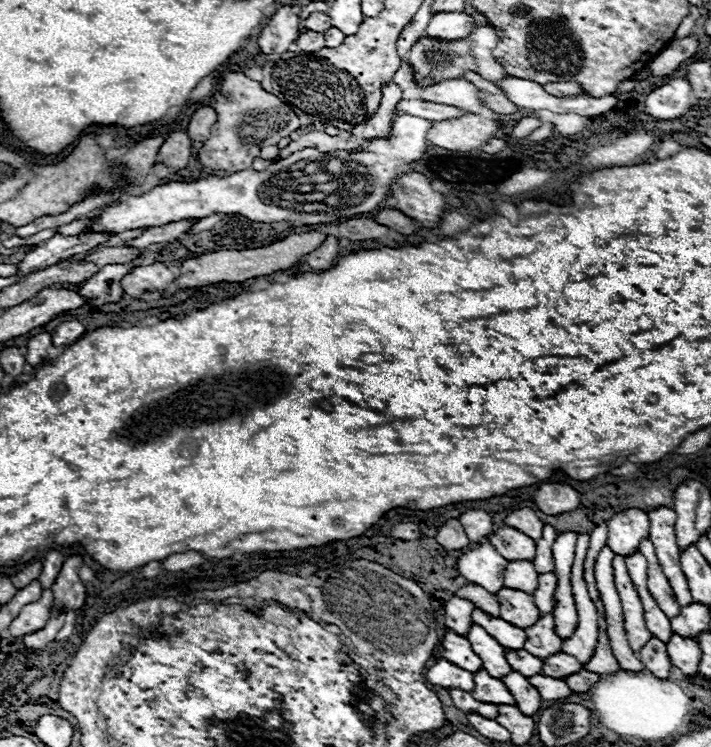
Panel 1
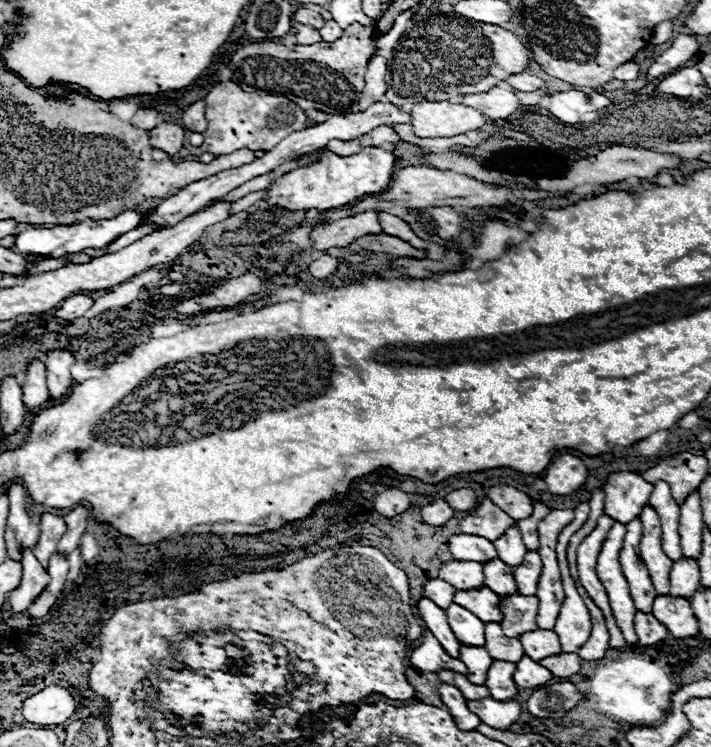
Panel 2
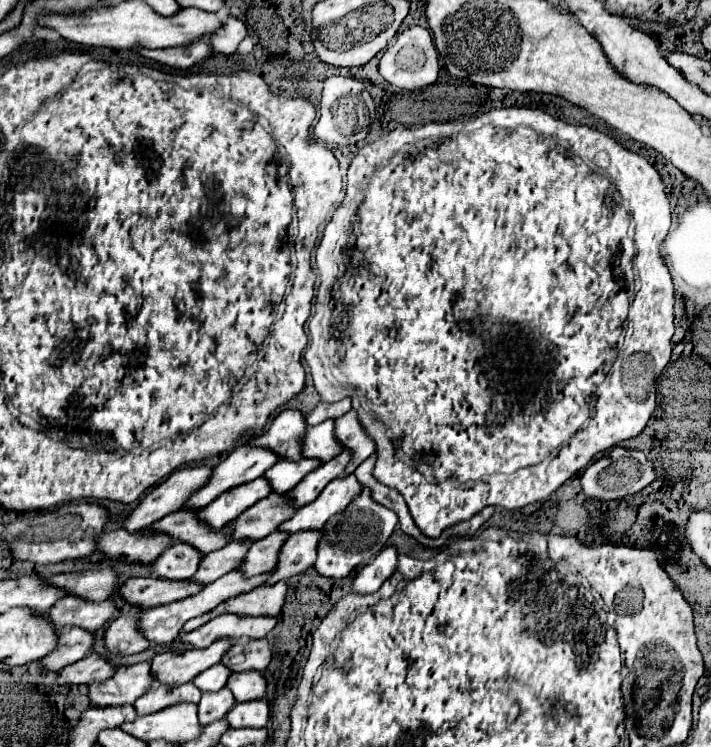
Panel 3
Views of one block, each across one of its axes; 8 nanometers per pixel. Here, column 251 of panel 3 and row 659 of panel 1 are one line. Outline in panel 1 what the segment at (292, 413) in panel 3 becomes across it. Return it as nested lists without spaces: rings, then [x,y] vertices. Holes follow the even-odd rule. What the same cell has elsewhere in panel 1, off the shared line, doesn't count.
[[[440,658],[426,674],[426,680],[434,686],[442,686],[446,690],[450,688],[462,688],[464,692],[472,692],[474,690],[474,680],[472,680],[472,672],[466,672],[458,666],[454,666],[452,662]]]

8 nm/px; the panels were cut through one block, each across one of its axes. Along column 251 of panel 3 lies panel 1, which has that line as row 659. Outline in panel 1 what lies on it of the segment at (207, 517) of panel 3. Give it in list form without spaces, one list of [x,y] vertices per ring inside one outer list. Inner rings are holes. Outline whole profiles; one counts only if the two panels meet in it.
[[[472,624],[466,638],[470,640],[474,652],[478,652],[478,656],[482,656],[482,664],[484,664],[486,672],[490,672],[490,676],[496,676],[502,680],[506,674],[510,674],[506,650],[482,626]]]

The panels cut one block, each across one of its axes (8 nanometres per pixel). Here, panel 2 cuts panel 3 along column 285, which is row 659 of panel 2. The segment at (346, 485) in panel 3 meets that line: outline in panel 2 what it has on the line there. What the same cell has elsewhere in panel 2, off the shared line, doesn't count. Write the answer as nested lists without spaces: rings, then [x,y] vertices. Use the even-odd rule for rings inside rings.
[[[524,656],[518,664],[516,664],[516,672],[514,672],[514,682],[520,688],[538,688],[546,682],[552,680],[552,674],[540,666],[538,662],[534,662],[532,658]]]

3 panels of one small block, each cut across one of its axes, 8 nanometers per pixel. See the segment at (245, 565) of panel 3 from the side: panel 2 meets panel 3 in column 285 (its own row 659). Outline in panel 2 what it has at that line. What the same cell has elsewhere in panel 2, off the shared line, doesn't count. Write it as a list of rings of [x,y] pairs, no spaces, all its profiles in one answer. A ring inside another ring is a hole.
[[[538,628],[534,632],[526,632],[520,640],[522,640],[526,656],[530,656],[532,660],[542,660],[546,656],[562,654],[560,640],[552,630],[540,630]]]

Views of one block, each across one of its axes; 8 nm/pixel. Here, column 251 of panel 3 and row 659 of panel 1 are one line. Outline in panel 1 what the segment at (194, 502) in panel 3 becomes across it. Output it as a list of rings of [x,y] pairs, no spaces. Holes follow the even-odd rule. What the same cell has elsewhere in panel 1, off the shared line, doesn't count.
[[[446,630],[442,640],[442,658],[450,660],[452,664],[458,664],[458,668],[466,668],[468,672],[478,672],[482,668],[482,660],[478,654],[474,654],[470,642],[450,630]]]

